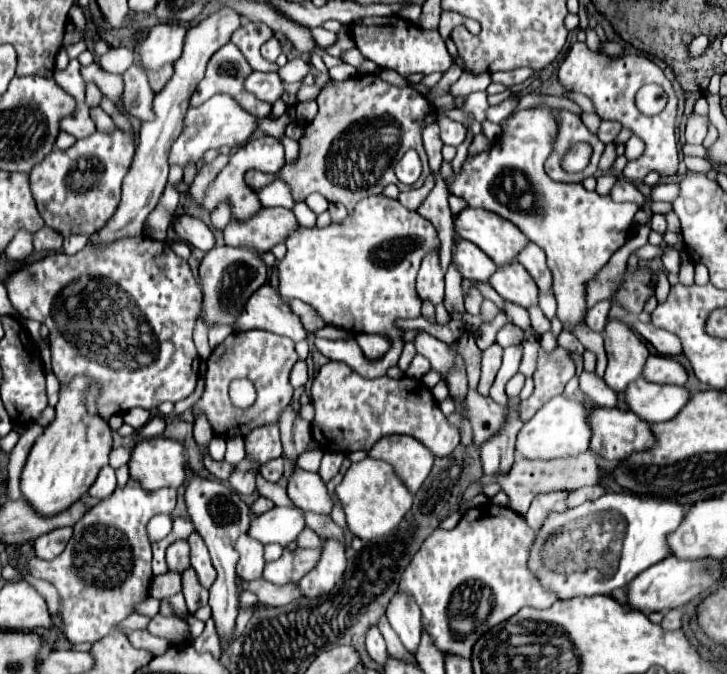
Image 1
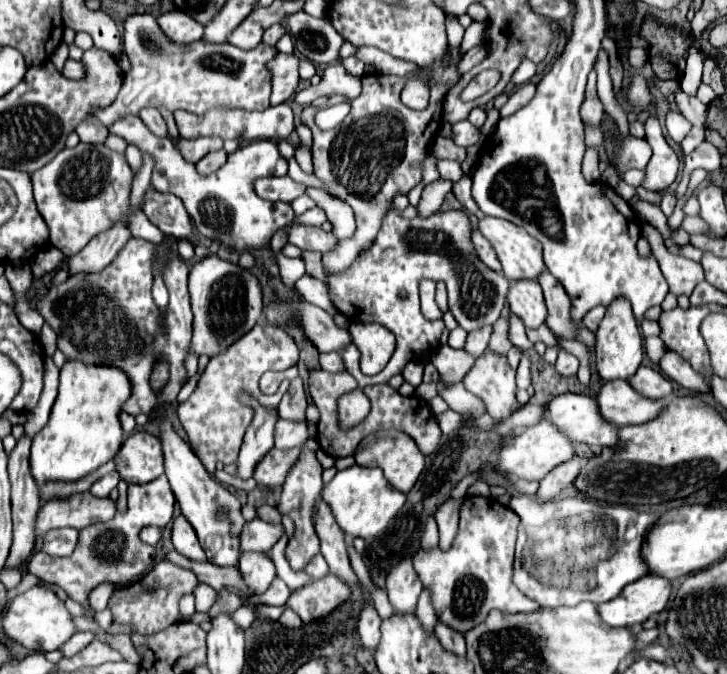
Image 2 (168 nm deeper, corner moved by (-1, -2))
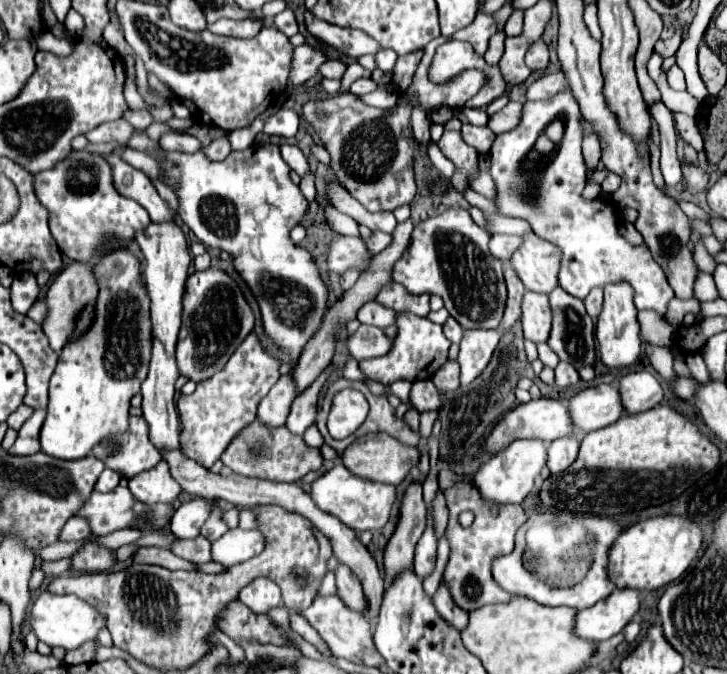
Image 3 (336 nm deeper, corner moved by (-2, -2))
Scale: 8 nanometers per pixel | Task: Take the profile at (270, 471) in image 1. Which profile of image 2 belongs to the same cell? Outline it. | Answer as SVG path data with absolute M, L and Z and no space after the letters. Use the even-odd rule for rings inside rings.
M273 448L261 462L259 462L259 468L255 470L255 480L257 484L263 484L263 486L271 486L271 488L277 488L283 484L291 464L295 464L299 456L299 448L293 448L293 450L287 450L287 452L279 452L277 448Z

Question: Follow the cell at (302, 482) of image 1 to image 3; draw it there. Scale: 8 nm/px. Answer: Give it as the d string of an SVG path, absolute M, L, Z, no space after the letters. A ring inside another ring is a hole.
M340 564L336 568L336 584L338 584L338 596L344 600L344 604L348 604L348 608L360 614L368 612L368 602L364 600L366 596L362 592L362 584L348 566Z

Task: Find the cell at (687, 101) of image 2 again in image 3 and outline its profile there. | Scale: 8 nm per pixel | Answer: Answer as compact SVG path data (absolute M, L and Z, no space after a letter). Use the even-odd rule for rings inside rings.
M676 64L666 70L666 76L668 76L668 84L670 84L674 90L684 90L684 88L686 88L686 84L684 84L684 72L682 72Z

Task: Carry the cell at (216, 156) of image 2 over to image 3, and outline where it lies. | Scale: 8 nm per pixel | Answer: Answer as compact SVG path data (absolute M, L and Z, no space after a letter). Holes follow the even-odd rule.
M216 138L212 140L212 144L204 150L204 154L210 158L210 160L224 160L228 154L230 154L230 140L228 138Z

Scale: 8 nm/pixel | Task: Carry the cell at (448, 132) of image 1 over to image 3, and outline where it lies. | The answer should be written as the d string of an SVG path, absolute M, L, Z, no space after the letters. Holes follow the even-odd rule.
M464 124L462 126L462 138L466 144L474 146L480 154L488 154L492 148L492 142L496 138L496 134L488 128L488 126L472 126L472 124Z

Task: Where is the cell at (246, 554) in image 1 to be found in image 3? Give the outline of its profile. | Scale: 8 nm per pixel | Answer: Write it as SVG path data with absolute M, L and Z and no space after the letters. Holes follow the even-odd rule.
M256 578L242 592L240 602L246 604L254 614L268 614L272 608L280 606L280 588L272 580Z

